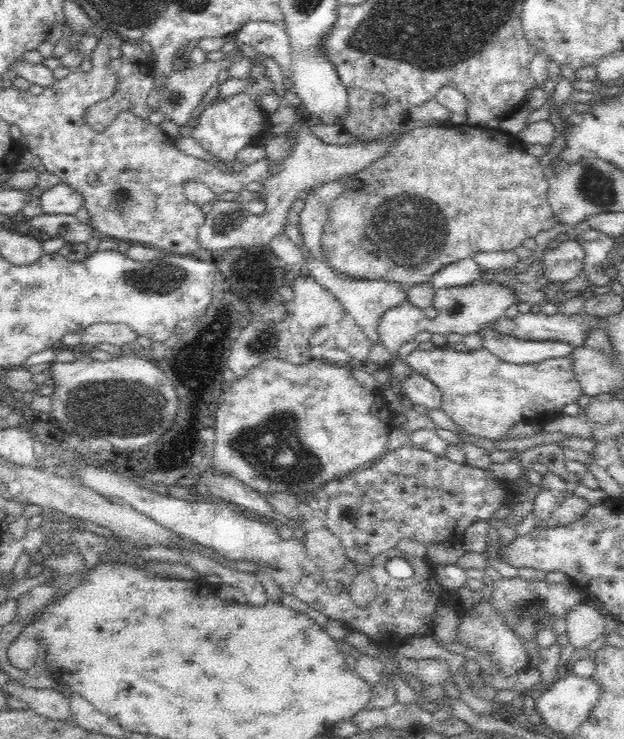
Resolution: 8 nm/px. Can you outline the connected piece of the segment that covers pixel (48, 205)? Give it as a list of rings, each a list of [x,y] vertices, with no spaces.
[[[62,182],[45,190],[39,199],[44,214],[70,216],[76,214],[82,206],[82,195]]]

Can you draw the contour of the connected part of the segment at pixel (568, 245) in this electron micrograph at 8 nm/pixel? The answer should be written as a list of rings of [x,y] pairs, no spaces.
[[[578,240],[556,241],[546,246],[542,259],[542,275],[548,282],[564,284],[582,272],[585,250]]]

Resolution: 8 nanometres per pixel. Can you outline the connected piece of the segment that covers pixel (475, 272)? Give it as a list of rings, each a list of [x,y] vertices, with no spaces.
[[[474,257],[457,260],[441,268],[429,280],[436,289],[450,288],[454,286],[468,286],[474,282],[485,282],[480,267],[474,261]]]

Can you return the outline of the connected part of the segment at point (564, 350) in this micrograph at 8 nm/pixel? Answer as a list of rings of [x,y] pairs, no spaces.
[[[488,330],[483,334],[484,347],[503,362],[518,364],[536,364],[552,358],[564,358],[572,355],[575,347],[566,342],[528,340],[514,338],[507,334]]]

